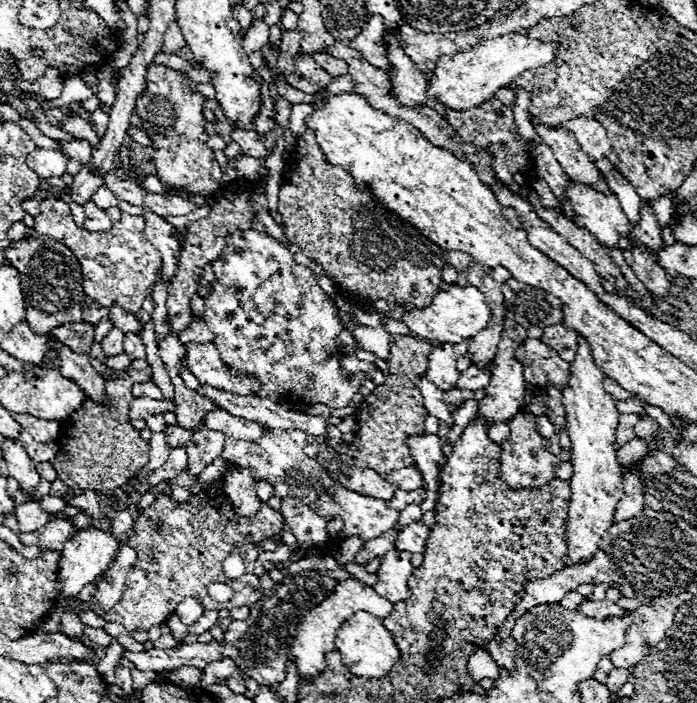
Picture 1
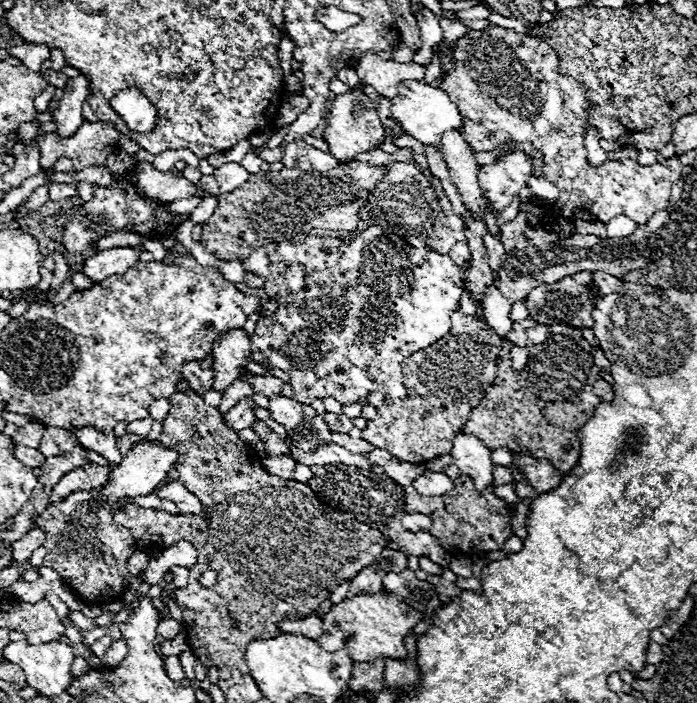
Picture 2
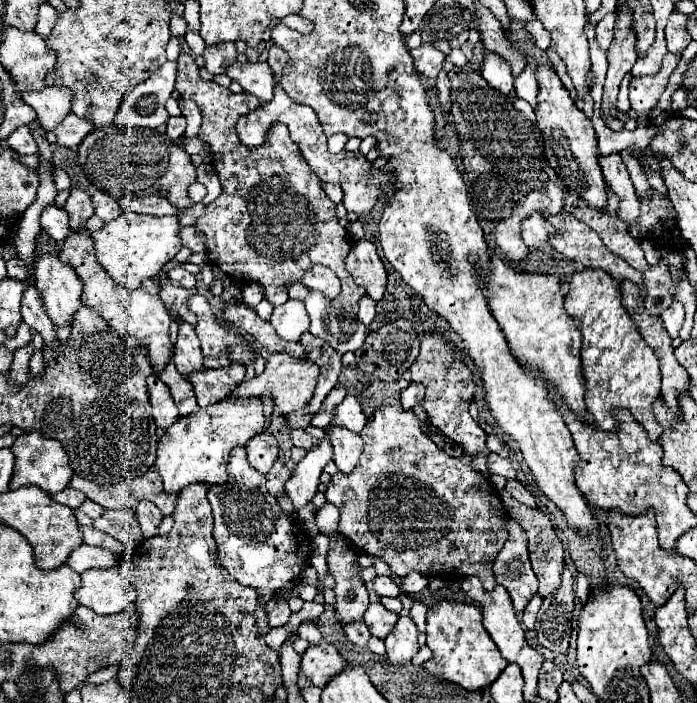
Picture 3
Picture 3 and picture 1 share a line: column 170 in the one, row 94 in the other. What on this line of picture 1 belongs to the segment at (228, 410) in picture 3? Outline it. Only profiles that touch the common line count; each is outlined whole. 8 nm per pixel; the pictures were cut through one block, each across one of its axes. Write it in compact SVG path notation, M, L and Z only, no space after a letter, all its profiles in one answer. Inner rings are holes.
M526 34L496 36L460 54L442 56L442 60L438 60L434 68L434 78L428 80L426 96L428 96L428 102L440 100L444 106L456 112L468 110L492 98L496 90L508 86L524 70L546 66L554 62L554 58L556 58L556 44L538 42Z

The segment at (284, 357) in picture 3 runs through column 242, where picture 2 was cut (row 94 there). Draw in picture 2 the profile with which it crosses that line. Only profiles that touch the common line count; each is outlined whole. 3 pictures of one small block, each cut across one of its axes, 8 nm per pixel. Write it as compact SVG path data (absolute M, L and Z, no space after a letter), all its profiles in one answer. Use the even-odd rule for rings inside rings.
M366 52L358 64L356 64L356 74L362 78L366 84L374 86L376 92L384 98L394 98L398 84L402 80L422 80L426 68L418 64L400 64L394 60L382 60L380 56Z

